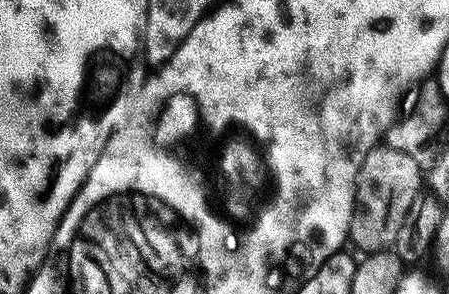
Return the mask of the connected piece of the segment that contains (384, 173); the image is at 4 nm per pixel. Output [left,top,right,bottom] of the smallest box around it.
[350,146,425,254]

